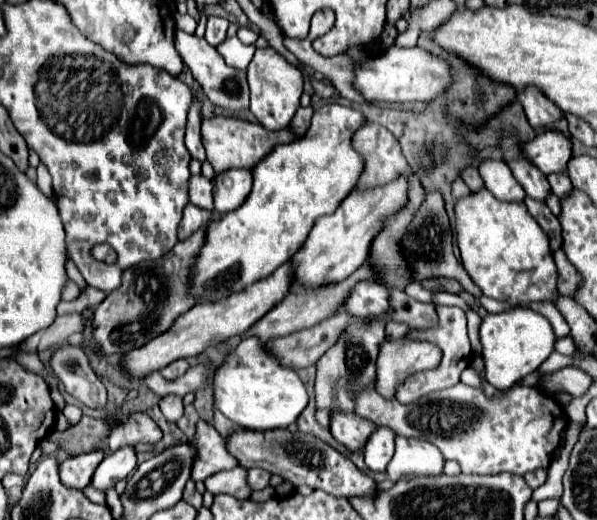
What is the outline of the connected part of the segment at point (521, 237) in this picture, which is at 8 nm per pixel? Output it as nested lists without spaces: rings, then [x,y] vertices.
[[[482,189],[456,201],[456,231],[462,265],[482,295],[506,301],[512,307],[528,307],[536,301],[554,303],[554,297],[558,297],[558,267],[546,233],[526,213],[526,205],[504,203]]]

